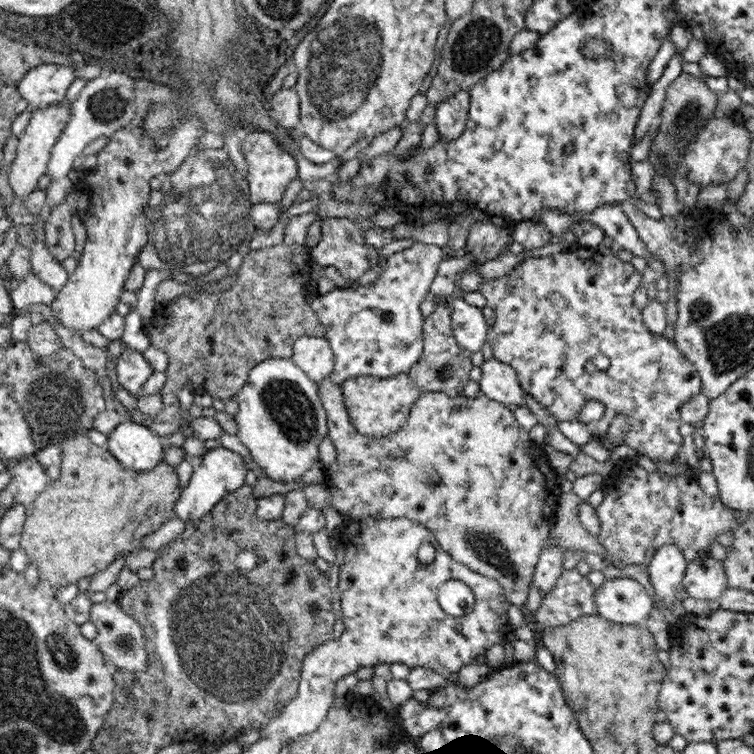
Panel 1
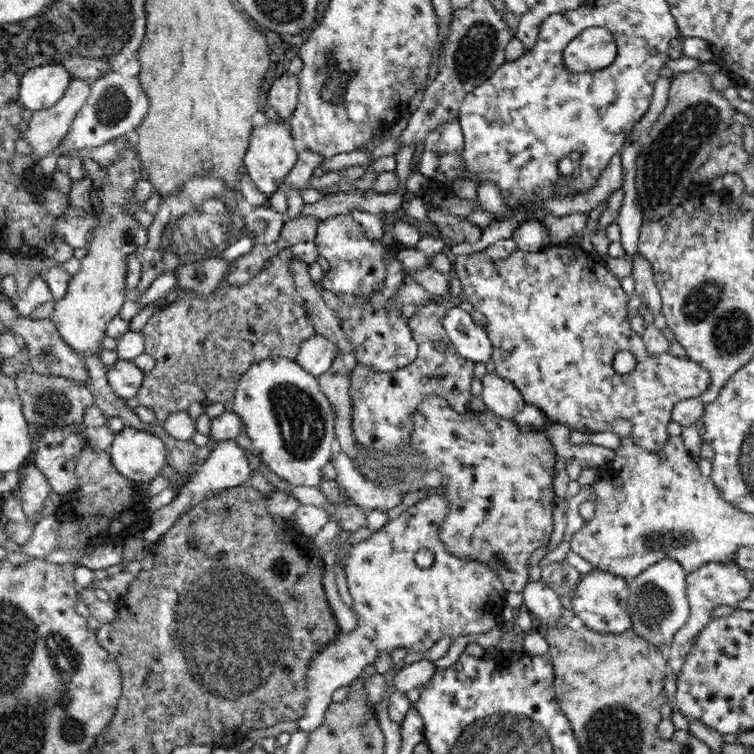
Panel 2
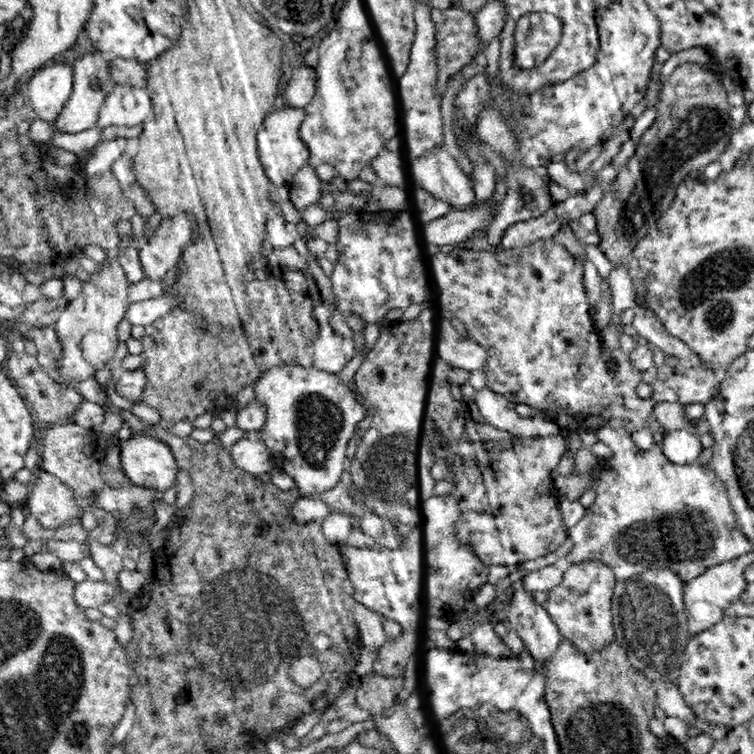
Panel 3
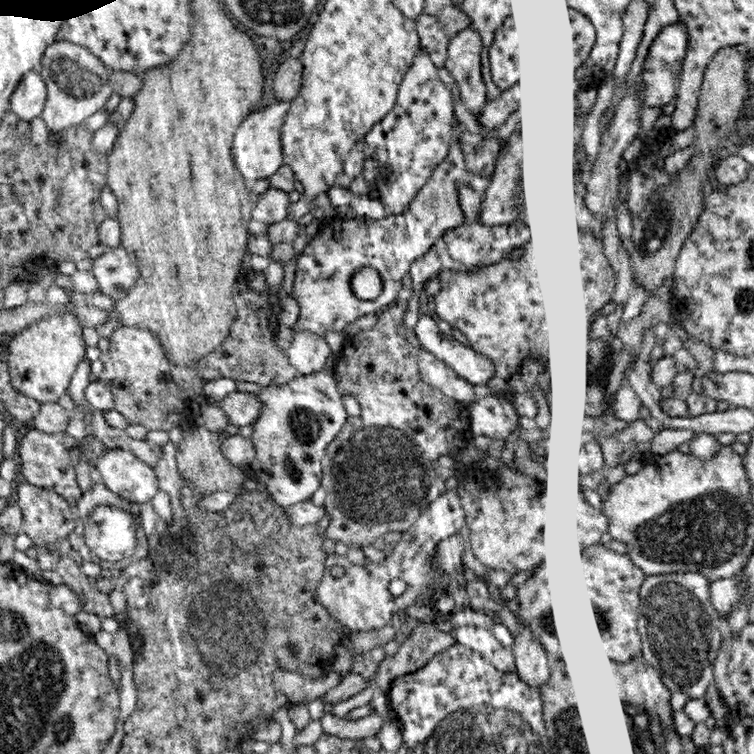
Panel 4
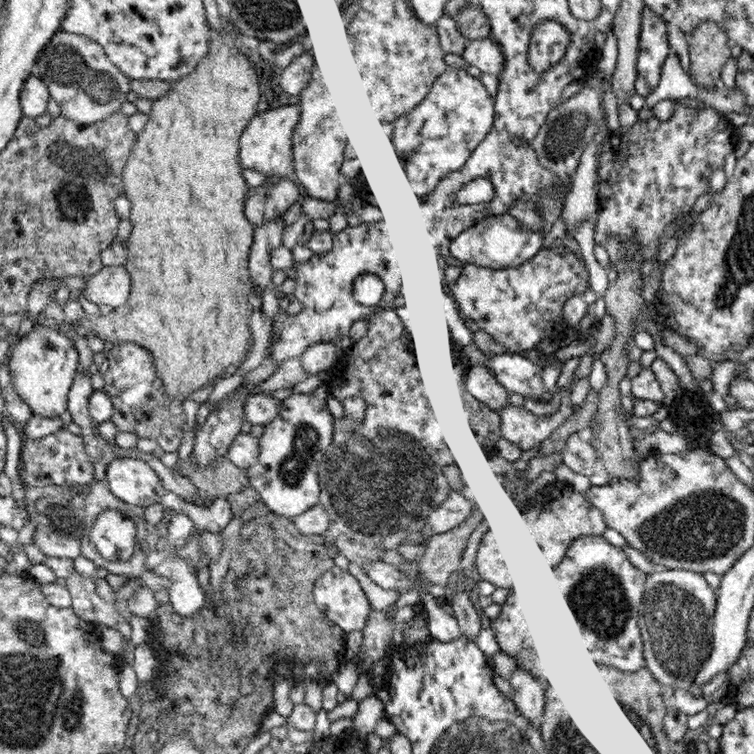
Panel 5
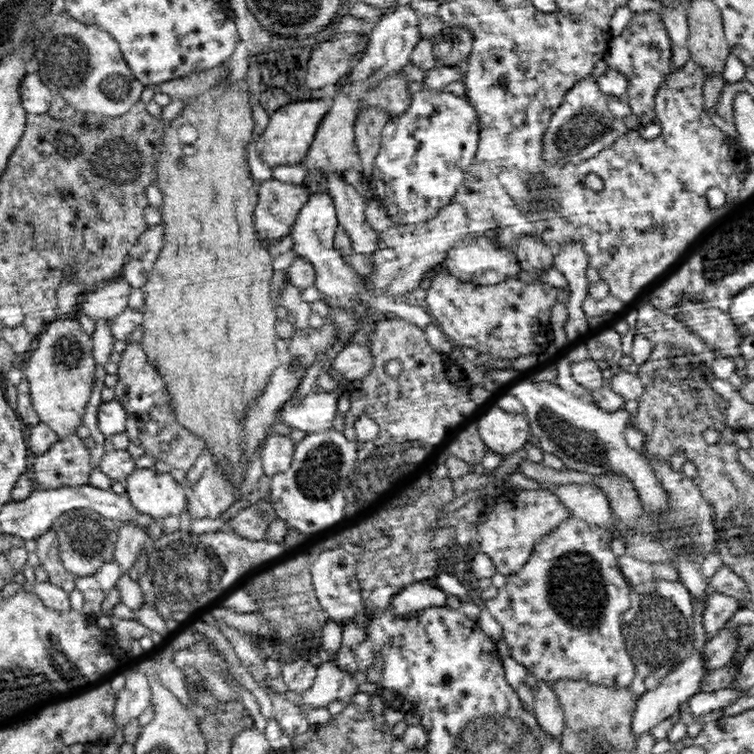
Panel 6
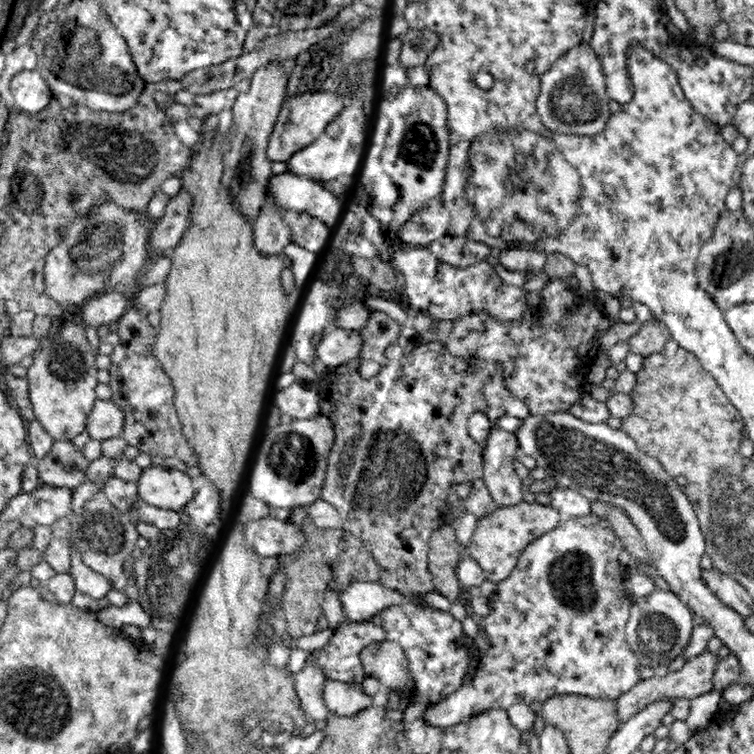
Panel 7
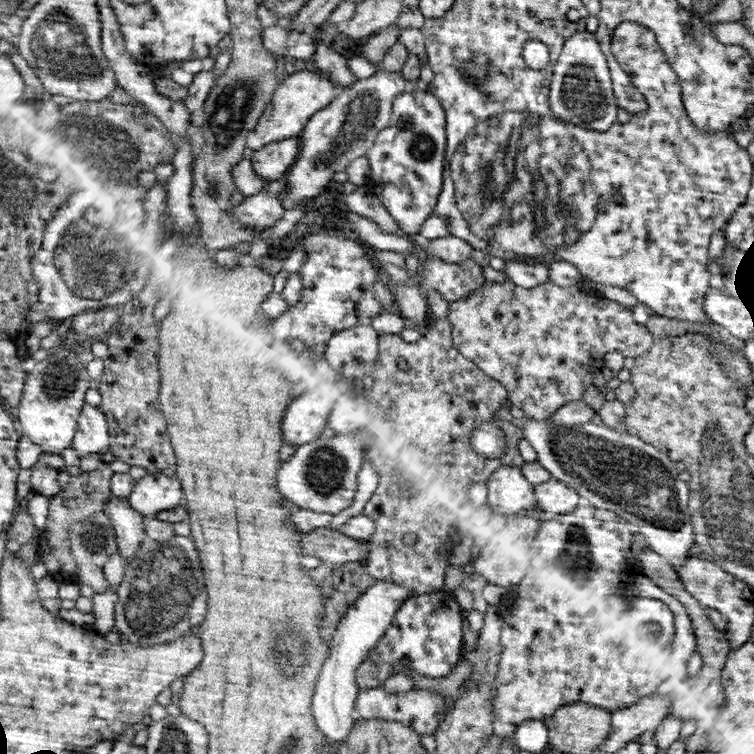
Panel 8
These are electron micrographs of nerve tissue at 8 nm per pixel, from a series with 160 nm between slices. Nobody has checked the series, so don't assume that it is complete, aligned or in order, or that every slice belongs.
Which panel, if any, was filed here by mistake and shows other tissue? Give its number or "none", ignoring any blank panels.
none

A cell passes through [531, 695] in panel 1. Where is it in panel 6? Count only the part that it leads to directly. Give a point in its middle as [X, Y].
[441, 665]

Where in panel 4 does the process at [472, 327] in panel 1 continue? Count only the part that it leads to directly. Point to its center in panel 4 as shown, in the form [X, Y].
[478, 370]

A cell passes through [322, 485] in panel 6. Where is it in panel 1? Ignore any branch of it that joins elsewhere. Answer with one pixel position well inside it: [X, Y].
[281, 421]

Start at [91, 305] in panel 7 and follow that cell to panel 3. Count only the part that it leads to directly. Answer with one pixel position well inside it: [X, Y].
[164, 251]

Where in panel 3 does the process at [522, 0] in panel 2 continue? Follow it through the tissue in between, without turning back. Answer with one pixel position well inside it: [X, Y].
[492, 18]

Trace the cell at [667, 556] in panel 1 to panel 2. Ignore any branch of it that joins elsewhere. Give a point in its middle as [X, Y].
[660, 606]

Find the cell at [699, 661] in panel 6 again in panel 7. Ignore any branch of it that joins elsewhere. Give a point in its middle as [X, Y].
[631, 733]

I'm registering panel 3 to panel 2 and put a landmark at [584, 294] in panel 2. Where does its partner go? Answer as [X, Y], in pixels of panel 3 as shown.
[572, 295]

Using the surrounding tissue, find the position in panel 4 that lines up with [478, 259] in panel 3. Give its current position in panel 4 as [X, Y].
[477, 259]

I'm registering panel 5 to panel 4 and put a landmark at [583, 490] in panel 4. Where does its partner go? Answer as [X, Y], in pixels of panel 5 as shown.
[581, 486]

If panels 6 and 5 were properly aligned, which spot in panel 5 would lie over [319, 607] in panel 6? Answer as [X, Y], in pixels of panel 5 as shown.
[322, 623]

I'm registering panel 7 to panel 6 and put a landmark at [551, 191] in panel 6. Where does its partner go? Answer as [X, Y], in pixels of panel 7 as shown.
[534, 178]

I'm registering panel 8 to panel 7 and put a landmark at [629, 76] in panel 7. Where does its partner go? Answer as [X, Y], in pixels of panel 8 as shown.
[632, 73]

